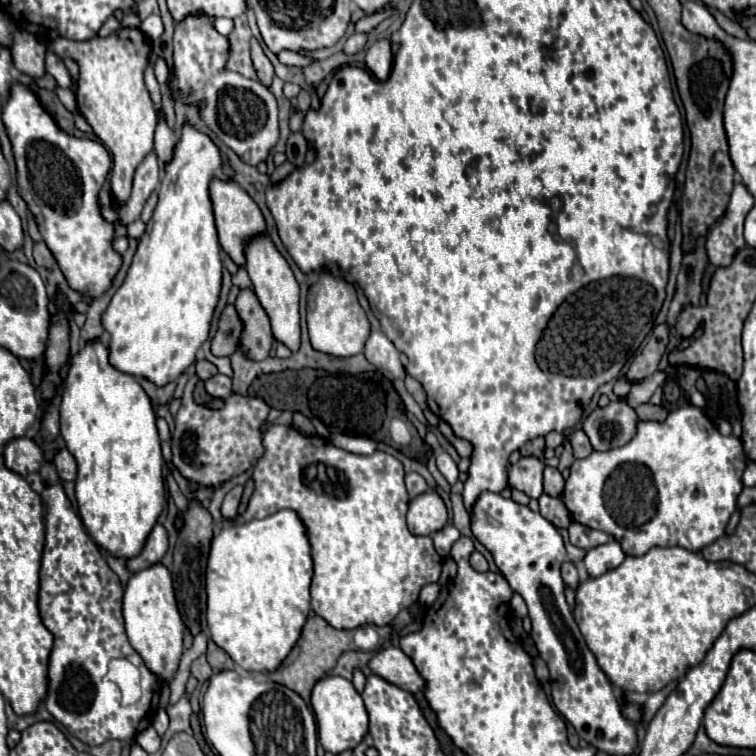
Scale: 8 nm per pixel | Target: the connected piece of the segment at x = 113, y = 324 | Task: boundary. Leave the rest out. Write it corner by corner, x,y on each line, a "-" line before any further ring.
183,125
173,161
165,167
155,213
147,223
123,285
117,289
109,307
101,315
101,325
109,333
109,363
127,375
145,377
157,387
175,381
195,361
197,349
209,335
211,317
219,299
223,263
209,199
209,181
213,177
229,179
219,147
191,125

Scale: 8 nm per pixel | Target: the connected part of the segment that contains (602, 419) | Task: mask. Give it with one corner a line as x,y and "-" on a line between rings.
611,401
607,407
597,407
583,419
583,431
597,451
625,445
631,433
635,433
635,425
637,415
625,401

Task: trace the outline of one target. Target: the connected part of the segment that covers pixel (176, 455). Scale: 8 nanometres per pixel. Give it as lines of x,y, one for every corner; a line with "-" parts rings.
195,377
187,381
181,409
175,417
175,431
171,437
173,465
185,479
199,481
203,487
217,487
223,481
247,471
253,461
263,455
259,427
265,421
269,407
257,397
235,395
223,405
223,409
207,409
193,401
193,389

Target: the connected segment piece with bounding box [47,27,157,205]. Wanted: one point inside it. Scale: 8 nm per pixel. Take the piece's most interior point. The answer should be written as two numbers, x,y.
111,94

